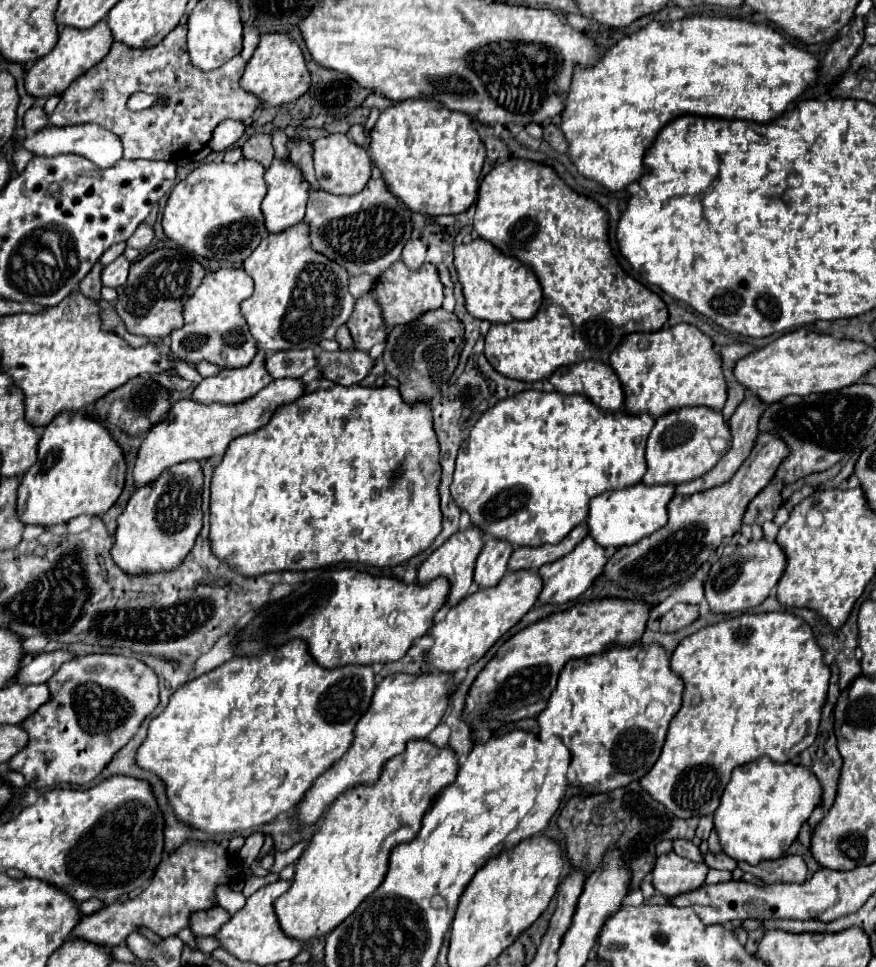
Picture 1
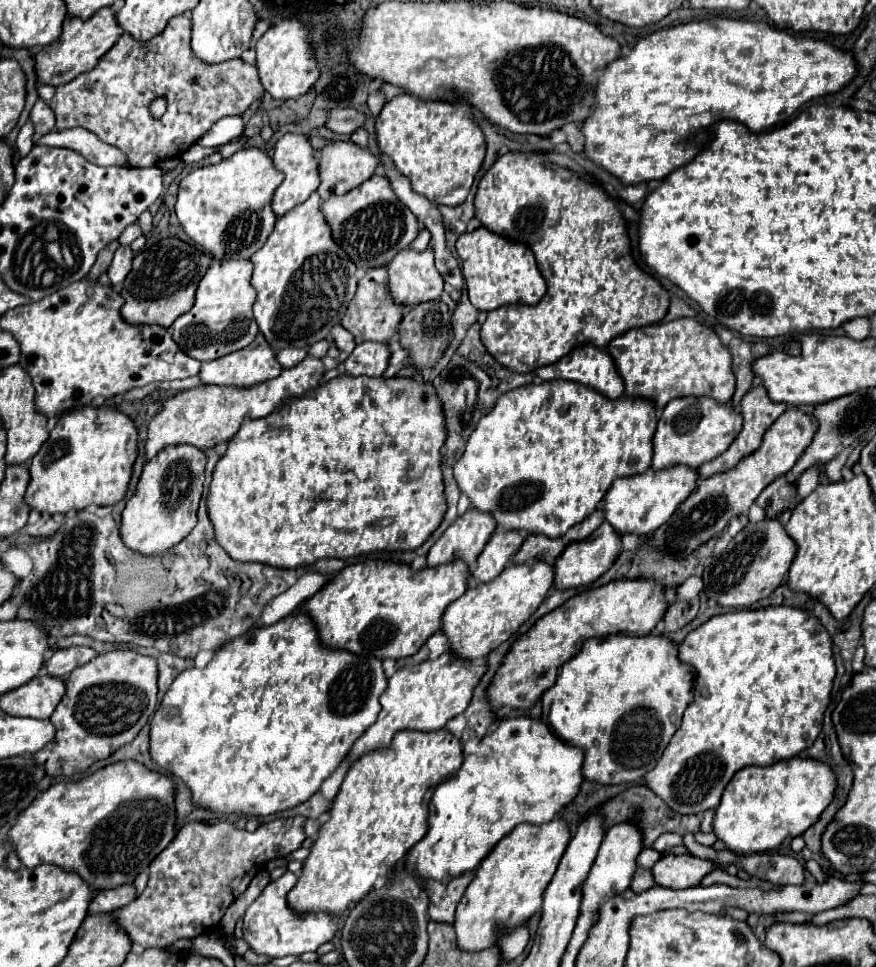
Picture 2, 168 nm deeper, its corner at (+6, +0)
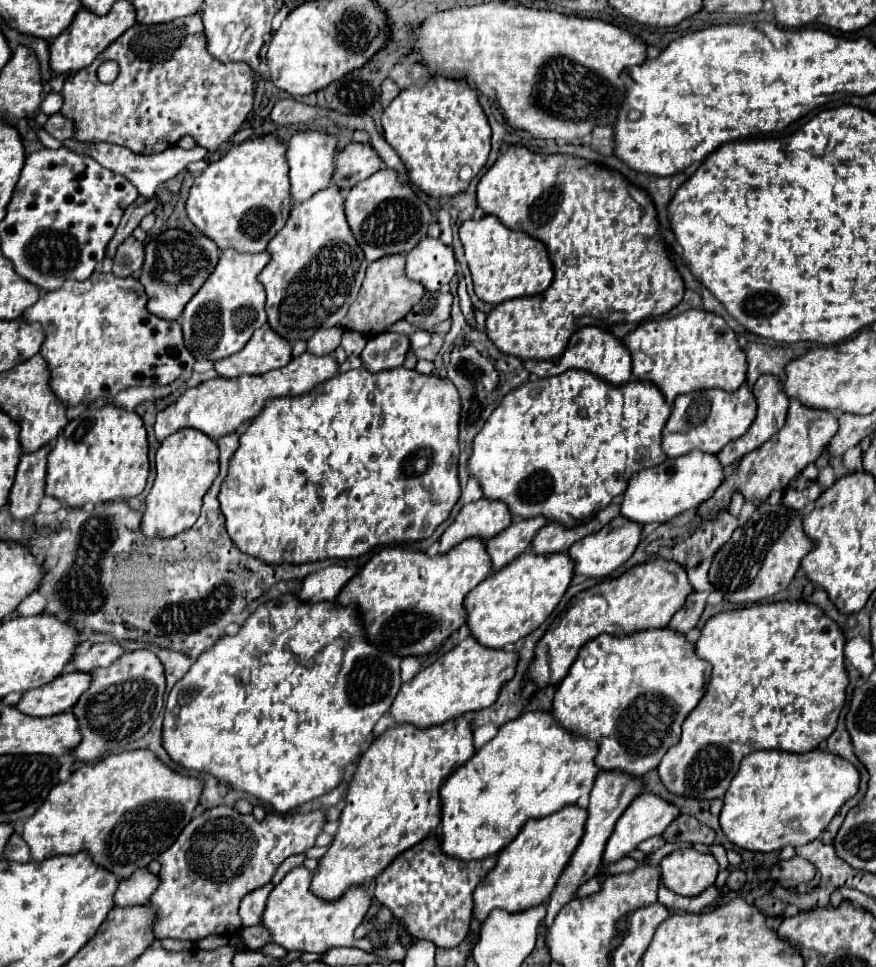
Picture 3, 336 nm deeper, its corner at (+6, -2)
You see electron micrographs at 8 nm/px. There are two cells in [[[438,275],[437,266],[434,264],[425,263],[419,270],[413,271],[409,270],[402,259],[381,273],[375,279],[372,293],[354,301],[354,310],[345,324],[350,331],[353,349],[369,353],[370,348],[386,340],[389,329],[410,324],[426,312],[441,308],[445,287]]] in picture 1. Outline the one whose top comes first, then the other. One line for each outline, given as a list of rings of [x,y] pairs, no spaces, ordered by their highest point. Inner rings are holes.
[[[400,259],[375,279],[372,296],[381,308],[382,318],[388,330],[398,325],[410,324],[426,312],[441,308],[445,287],[438,275],[437,266],[434,264],[425,263],[419,270],[413,271]]]
[[[372,293],[354,301],[353,308],[352,315],[345,324],[350,331],[353,349],[369,353],[370,348],[384,342],[387,337],[388,329],[381,308]]]

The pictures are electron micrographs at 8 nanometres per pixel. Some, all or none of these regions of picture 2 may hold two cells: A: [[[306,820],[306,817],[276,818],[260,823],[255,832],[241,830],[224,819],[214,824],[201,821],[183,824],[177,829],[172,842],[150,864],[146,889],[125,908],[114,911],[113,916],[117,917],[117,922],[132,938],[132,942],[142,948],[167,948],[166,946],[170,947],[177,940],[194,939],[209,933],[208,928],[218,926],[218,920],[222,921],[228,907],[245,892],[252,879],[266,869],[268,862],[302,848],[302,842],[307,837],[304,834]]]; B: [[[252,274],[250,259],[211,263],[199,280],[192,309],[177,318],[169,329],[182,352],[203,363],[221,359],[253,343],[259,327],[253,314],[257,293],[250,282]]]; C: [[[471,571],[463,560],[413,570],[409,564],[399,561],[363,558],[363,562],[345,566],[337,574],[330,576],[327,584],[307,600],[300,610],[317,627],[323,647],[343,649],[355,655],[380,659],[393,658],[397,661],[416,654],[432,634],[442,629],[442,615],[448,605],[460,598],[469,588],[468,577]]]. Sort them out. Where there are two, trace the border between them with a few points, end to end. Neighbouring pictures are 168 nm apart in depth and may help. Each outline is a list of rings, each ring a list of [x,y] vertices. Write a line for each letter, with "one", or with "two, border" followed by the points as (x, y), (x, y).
A: one
B: one
C: one

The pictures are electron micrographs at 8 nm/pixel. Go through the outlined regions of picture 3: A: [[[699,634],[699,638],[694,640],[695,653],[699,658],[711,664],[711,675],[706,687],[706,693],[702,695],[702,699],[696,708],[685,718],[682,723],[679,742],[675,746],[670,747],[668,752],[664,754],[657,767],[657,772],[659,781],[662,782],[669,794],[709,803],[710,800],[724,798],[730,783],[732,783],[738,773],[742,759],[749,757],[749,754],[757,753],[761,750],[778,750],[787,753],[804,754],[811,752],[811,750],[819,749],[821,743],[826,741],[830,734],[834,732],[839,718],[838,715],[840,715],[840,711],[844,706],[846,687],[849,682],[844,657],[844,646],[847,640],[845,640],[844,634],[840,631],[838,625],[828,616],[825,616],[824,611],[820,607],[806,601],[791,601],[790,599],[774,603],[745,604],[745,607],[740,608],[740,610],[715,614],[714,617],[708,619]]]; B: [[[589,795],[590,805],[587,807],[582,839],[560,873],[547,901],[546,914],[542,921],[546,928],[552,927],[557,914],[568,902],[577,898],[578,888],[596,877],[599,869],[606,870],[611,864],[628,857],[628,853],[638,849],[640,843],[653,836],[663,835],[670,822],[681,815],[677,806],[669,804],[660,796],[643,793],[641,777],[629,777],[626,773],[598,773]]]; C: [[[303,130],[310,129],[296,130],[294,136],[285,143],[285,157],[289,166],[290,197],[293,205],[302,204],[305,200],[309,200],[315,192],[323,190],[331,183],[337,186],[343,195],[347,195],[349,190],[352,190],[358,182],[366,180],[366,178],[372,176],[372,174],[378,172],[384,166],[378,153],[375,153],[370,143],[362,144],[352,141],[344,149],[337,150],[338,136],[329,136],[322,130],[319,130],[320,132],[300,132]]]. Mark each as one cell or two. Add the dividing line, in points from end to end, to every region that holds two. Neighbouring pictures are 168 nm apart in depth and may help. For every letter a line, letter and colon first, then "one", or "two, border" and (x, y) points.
A: one
B: two, border (642, 793), (623, 810), (615, 822), (601, 855), (600, 865), (602, 867)
C: two, border (338, 150), (333, 162), (331, 182)

